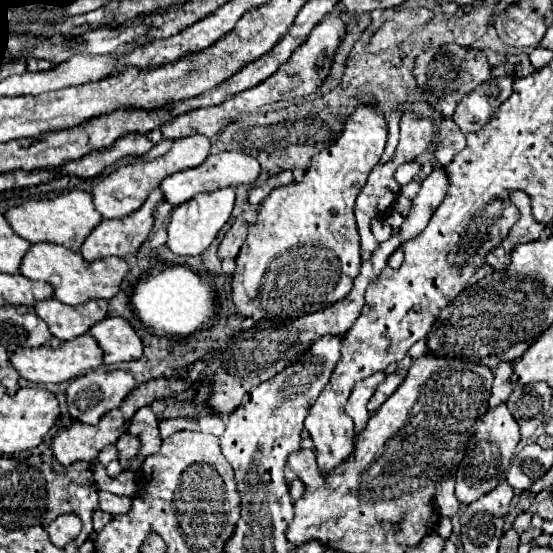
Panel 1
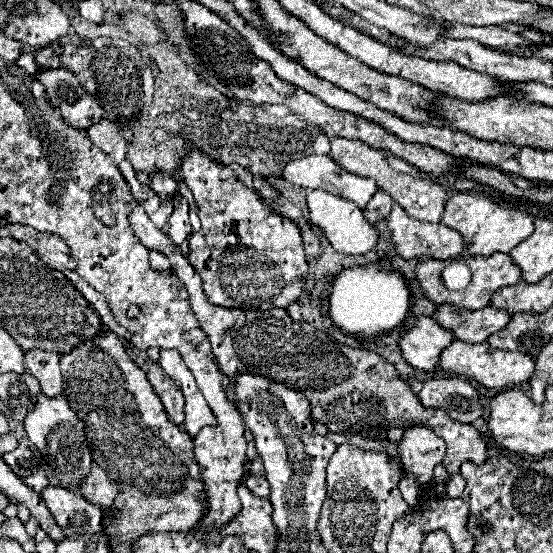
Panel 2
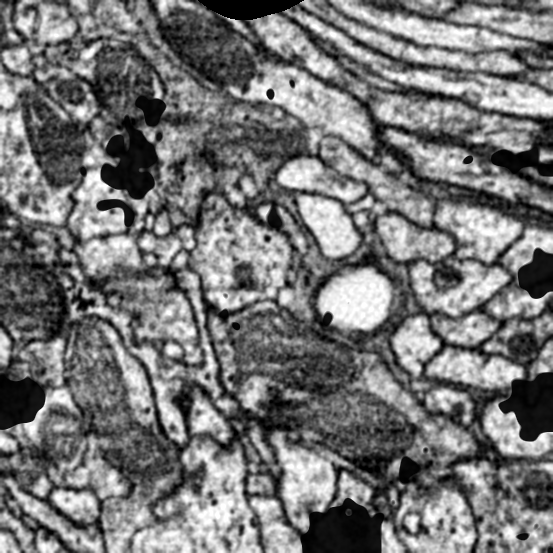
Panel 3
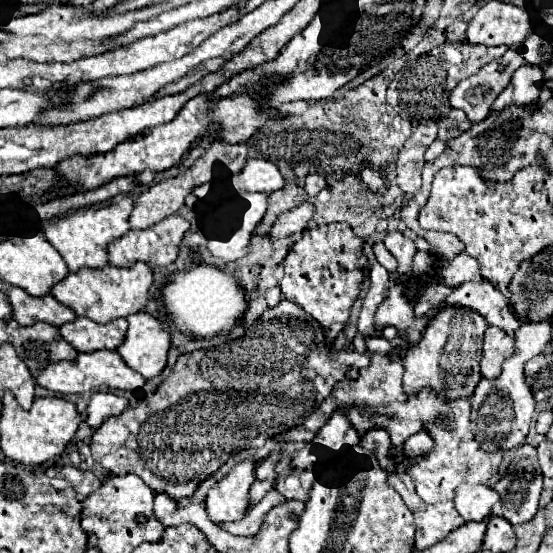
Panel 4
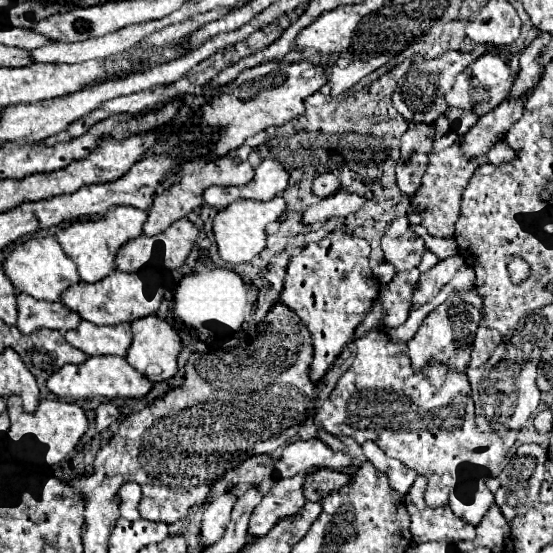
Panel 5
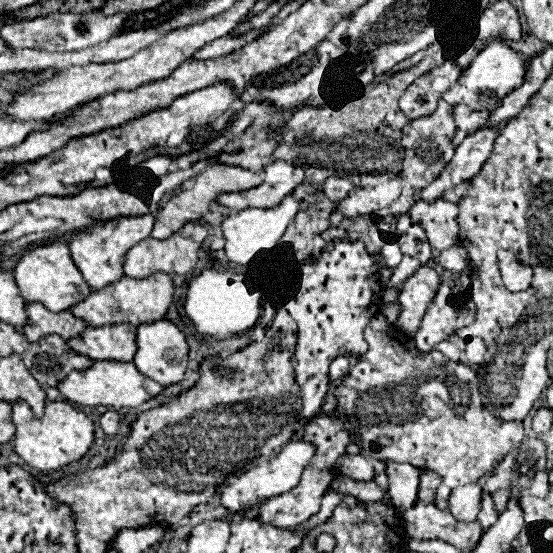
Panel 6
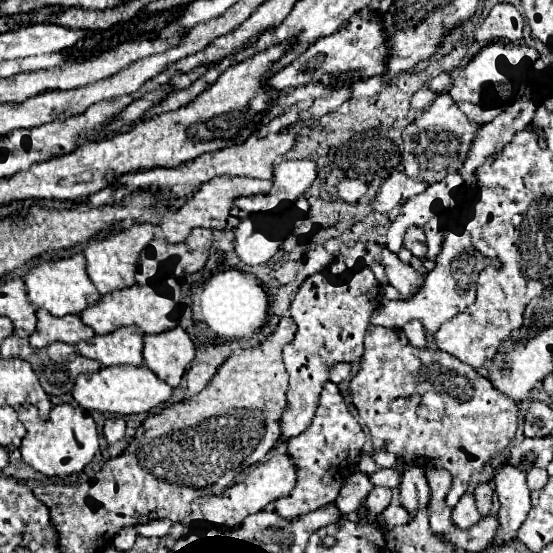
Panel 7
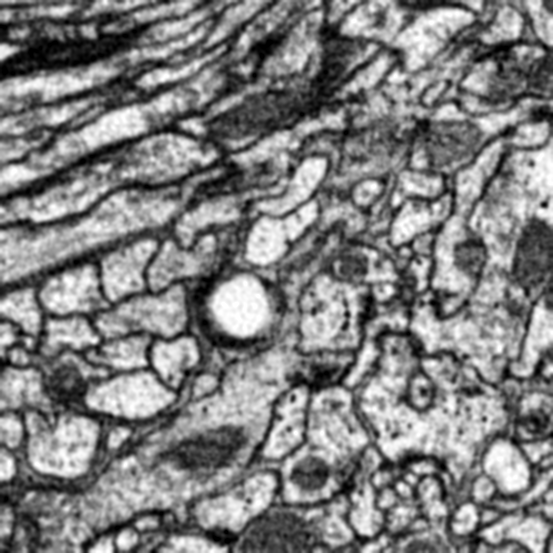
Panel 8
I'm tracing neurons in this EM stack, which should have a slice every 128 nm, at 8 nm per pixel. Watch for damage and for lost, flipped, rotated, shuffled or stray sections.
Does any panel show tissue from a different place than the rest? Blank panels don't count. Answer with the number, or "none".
none

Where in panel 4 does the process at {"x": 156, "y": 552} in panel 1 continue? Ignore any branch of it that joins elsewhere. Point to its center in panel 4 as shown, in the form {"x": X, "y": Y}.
{"x": 111, "y": 517}

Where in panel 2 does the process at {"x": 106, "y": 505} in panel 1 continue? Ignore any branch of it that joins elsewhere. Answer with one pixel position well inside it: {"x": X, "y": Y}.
{"x": 455, "y": 485}

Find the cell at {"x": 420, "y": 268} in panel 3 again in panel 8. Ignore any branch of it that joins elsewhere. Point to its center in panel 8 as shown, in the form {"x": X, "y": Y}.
{"x": 166, "y": 316}

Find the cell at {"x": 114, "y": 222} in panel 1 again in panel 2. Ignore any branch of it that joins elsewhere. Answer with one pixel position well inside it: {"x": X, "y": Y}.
{"x": 413, "y": 240}

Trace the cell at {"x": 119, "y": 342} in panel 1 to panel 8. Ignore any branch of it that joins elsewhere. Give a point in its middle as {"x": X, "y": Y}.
{"x": 172, "y": 361}

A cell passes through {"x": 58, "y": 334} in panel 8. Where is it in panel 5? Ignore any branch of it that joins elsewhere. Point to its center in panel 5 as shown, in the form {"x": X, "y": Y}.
{"x": 33, "y": 315}

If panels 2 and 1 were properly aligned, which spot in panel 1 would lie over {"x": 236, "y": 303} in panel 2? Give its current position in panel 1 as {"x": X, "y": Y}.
{"x": 316, "y": 303}

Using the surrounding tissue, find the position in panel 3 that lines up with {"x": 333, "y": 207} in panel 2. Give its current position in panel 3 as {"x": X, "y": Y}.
{"x": 333, "y": 207}

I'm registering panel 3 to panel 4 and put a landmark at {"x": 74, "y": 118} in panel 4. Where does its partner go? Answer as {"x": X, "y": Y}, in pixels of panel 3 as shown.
{"x": 478, "y": 118}

